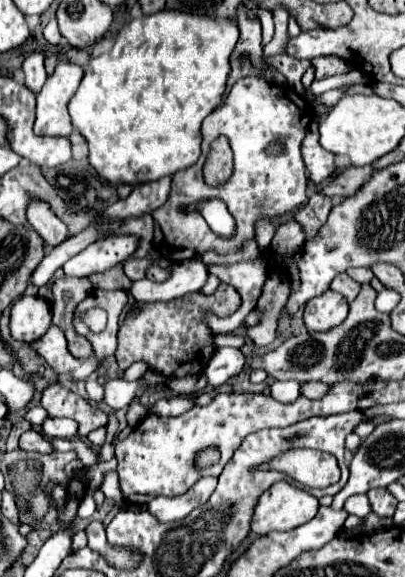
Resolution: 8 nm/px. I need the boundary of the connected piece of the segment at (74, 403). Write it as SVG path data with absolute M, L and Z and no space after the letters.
M50 384L48 388L44 388L40 402L50 416L64 416L76 420L78 436L82 438L86 438L88 432L92 432L94 428L106 426L108 422L108 416L100 408L88 404L82 396L66 390L60 384Z

